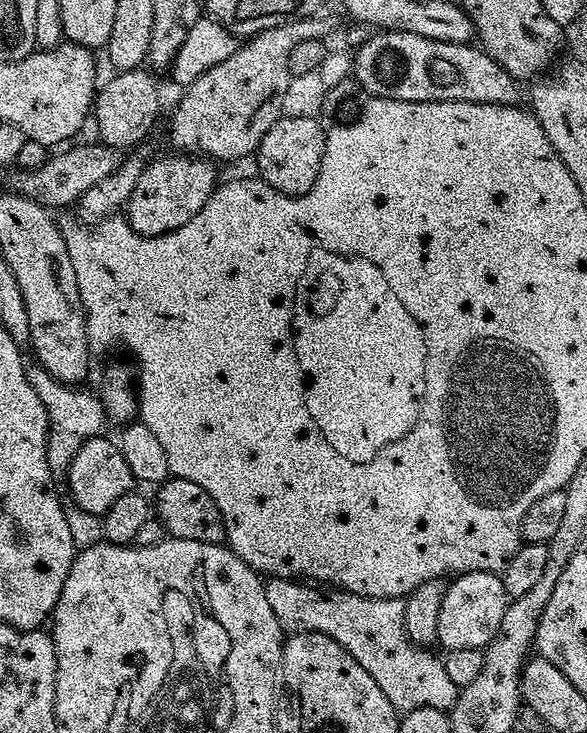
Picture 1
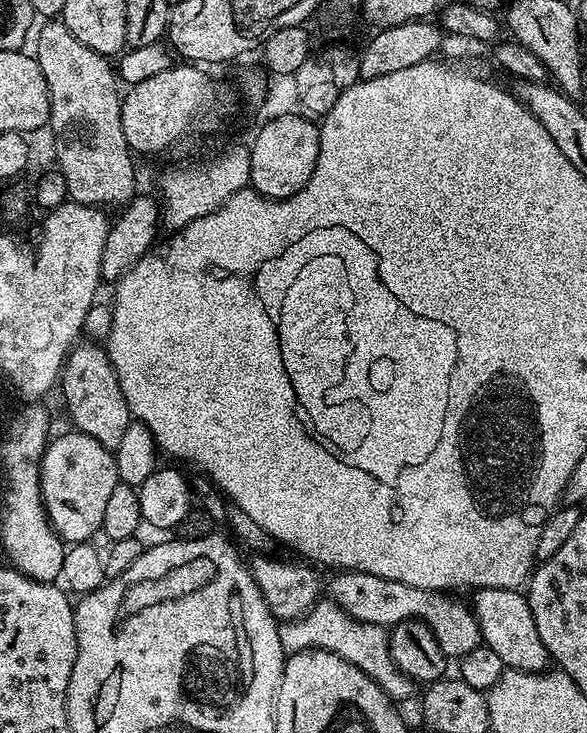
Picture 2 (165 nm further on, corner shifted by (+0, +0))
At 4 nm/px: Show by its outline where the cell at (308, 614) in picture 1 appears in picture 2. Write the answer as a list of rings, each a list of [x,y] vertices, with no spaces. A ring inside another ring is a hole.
[[[321,599],[309,612],[296,620],[285,620],[280,624],[280,641],[285,653],[301,652],[307,648],[321,648],[338,654],[378,683],[379,688],[394,702],[401,702],[416,690],[415,683],[402,674],[389,656],[389,631],[377,624],[358,623],[341,610],[331,599]]]

